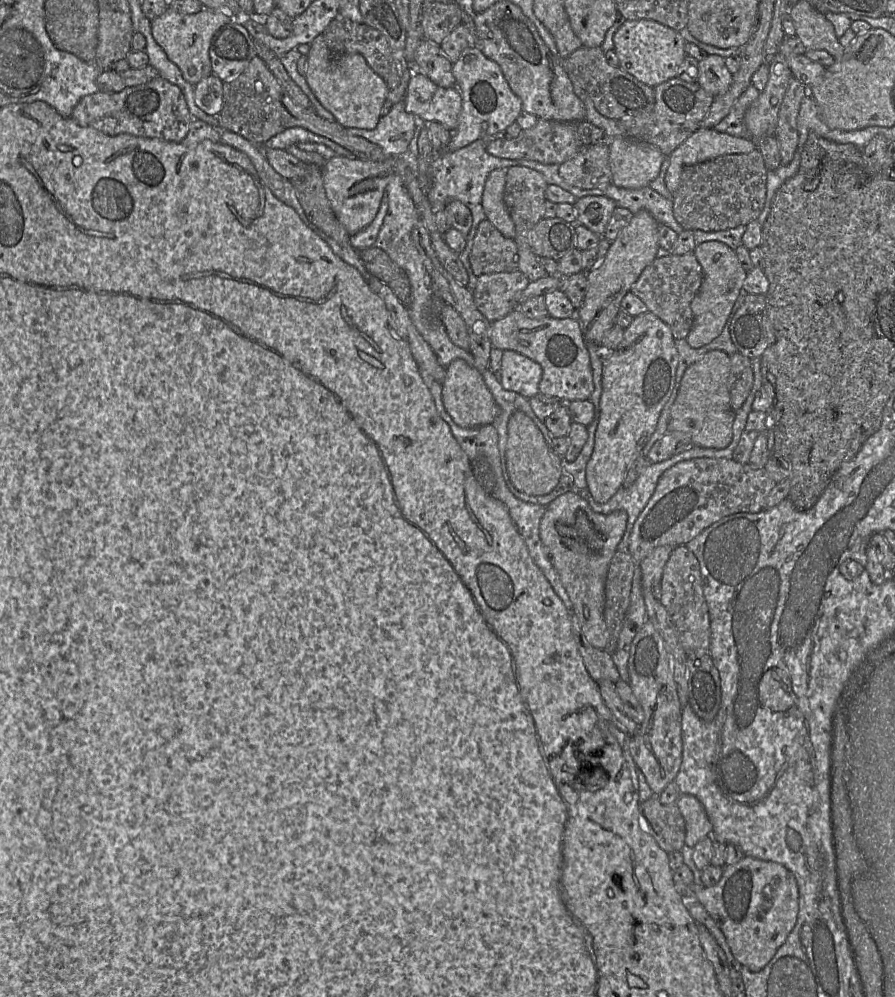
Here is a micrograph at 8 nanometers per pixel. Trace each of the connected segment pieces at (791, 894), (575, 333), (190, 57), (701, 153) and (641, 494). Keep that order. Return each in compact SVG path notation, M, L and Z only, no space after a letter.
M745 855L737 863L724 866L723 874L715 885L703 886L701 884L692 884L692 893L690 897L704 907L706 912L715 921L716 925L723 933L734 958L742 965L742 967L748 968L751 972L760 971L771 960L778 948L785 942L787 936L796 923L799 909L799 890L794 875L785 866L779 863L760 860Z
M516 309L491 324L490 342L492 347L516 351L541 366L543 373L539 393L563 402L544 420L545 426L555 438L567 436L572 420L566 403L589 400L594 390L587 342L578 320L572 317L557 319L550 316L530 319Z
M169 7L161 16L151 21L152 35L171 62L182 72L183 77L196 85L212 73L209 48L216 31L233 21L235 16L223 10L204 8L196 14L181 14Z
M699 128L669 155L665 185L671 194L678 188L685 167L729 154L745 154L756 149L749 139L735 137L714 128Z
M674 455L661 462L648 462L632 485L628 487L621 486L618 491L603 504L593 499L588 488L583 490L575 489L584 497L591 509L596 513L606 515L617 510L624 510L627 513L626 529L617 546L617 551L628 550L629 537L634 523L652 497L660 476L664 471L681 461L685 460L678 460L677 455Z

